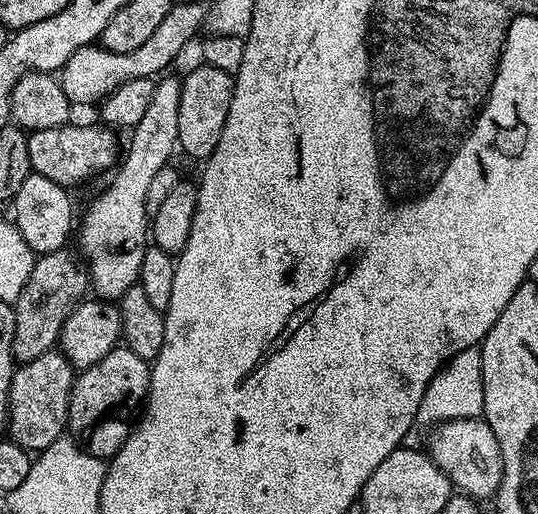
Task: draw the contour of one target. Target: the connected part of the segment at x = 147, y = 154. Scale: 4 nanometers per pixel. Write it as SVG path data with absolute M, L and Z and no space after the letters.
M162 76L155 81L152 101L148 104L140 124L130 131L130 147L125 147L124 157L117 167L118 175L110 187L91 204L86 215L81 215L76 230L76 242L82 249L81 257L88 263L88 282L99 299L121 299L128 288L138 281L140 260L148 245L148 215L146 193L156 172L164 168L179 149L178 129L180 128L180 92L182 78Z

